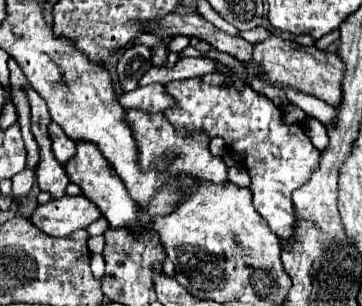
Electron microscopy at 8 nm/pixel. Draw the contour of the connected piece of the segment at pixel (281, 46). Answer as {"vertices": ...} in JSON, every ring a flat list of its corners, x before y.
{"vertices":[[271,37,263,43,253,45,253,61,249,65,249,71,255,75,257,69,263,69,269,83,295,87,303,93,309,93,309,95,315,95,315,97,323,99,325,103,329,103,333,107,341,105,341,99,343,99,341,83,343,83,343,77,345,77,345,63,337,53,321,51,315,45,313,47,303,47,295,41,285,41,285,39,279,39,279,37]]}

